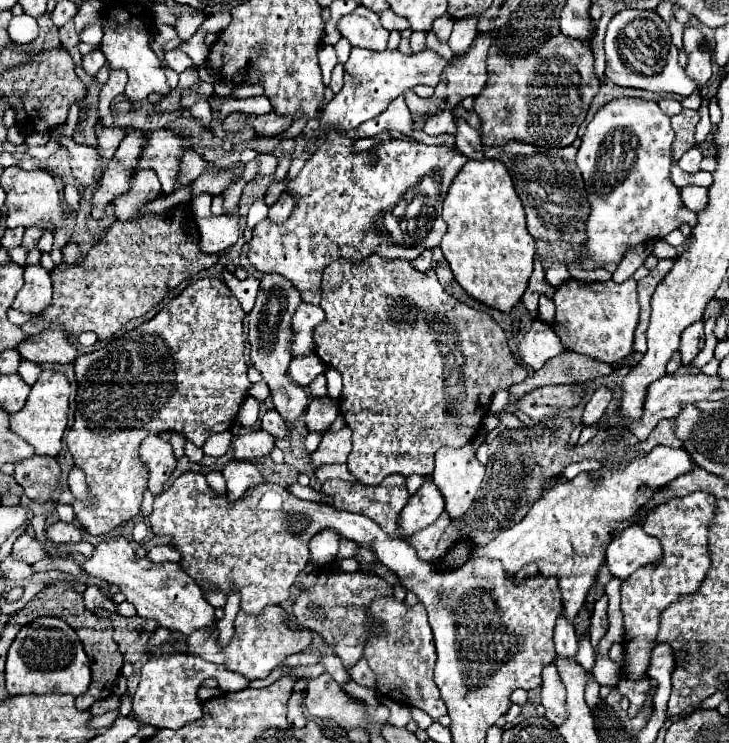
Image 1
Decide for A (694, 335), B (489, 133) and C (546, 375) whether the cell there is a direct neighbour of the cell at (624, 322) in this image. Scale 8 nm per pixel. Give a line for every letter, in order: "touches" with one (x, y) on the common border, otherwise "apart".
A: apart
B: apart
C: touches (590, 357)

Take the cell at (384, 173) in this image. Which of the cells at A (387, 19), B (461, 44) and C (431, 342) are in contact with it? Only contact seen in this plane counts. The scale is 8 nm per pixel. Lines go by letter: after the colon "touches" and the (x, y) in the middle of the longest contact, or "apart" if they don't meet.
A: apart
B: apart
C: touches (355, 261)

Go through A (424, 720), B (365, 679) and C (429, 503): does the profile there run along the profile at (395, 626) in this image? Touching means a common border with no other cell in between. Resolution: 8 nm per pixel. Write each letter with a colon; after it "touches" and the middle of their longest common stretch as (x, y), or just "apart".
A: touches (422, 710)
B: touches (371, 670)
C: apart

